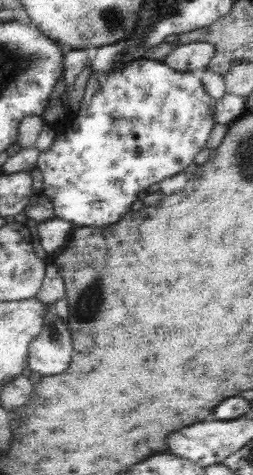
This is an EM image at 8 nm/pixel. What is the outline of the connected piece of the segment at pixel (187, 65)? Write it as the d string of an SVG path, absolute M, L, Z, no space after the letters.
M205 41L188 43L172 49L165 57L164 62L170 69L182 72L201 72L208 67L215 47Z

